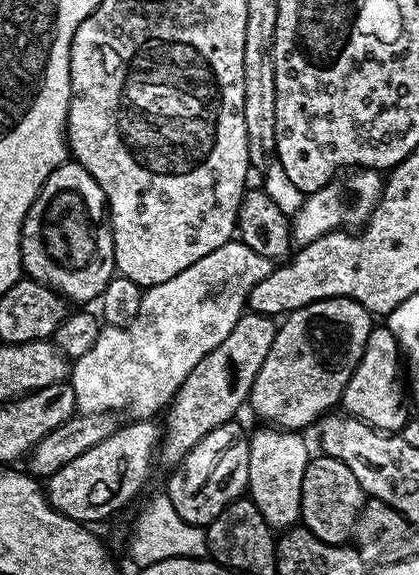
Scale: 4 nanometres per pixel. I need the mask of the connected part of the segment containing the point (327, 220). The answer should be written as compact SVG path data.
M358 167L332 177L329 183L325 183L325 187L321 187L316 193L304 196L302 207L294 213L291 221L294 240L300 246L305 246L327 233L347 231L352 227L362 226L371 217L371 212L379 201L383 183L384 178L376 170Z

